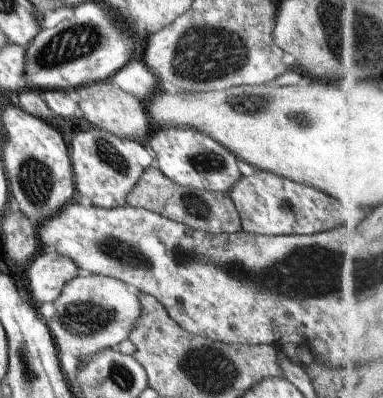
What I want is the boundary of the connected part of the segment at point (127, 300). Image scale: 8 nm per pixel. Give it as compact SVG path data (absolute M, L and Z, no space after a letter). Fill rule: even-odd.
M80 274L72 282L64 284L53 304L56 314L53 320L47 322L52 338L59 341L61 355L66 358L74 356L78 362L102 348L115 349L120 343L128 341L136 322L143 315L138 290L116 278L97 274Z

